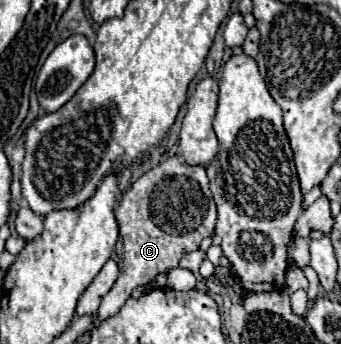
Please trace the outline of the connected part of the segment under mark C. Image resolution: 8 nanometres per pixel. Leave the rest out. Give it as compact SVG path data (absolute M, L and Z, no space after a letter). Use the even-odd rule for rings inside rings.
M180 154L164 160L160 166L138 178L128 192L124 192L122 202L116 208L116 222L116 262L120 266L120 276L112 290L102 298L92 328L96 328L102 320L108 320L108 316L116 316L134 288L146 286L158 274L166 274L170 268L176 268L182 254L198 250L200 242L206 236L212 236L216 224L216 204L208 188L204 166L190 166ZM154 198L158 202L156 216L152 214ZM160 226L174 226L174 230Z

